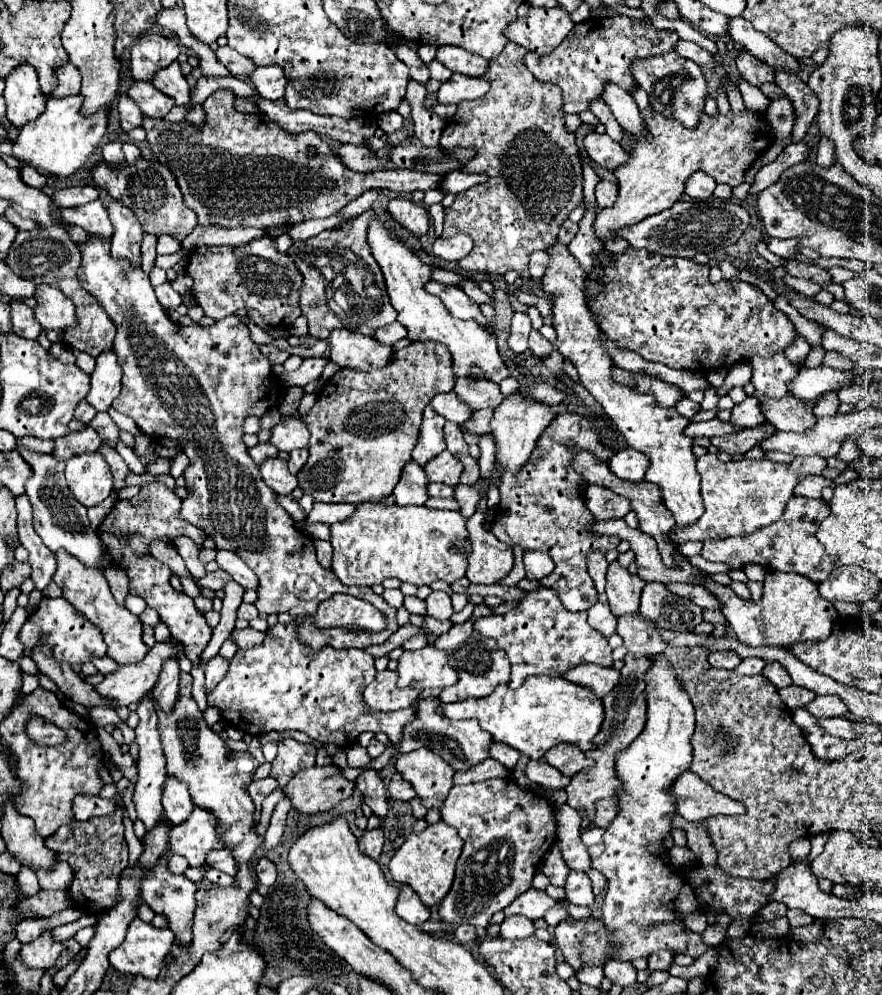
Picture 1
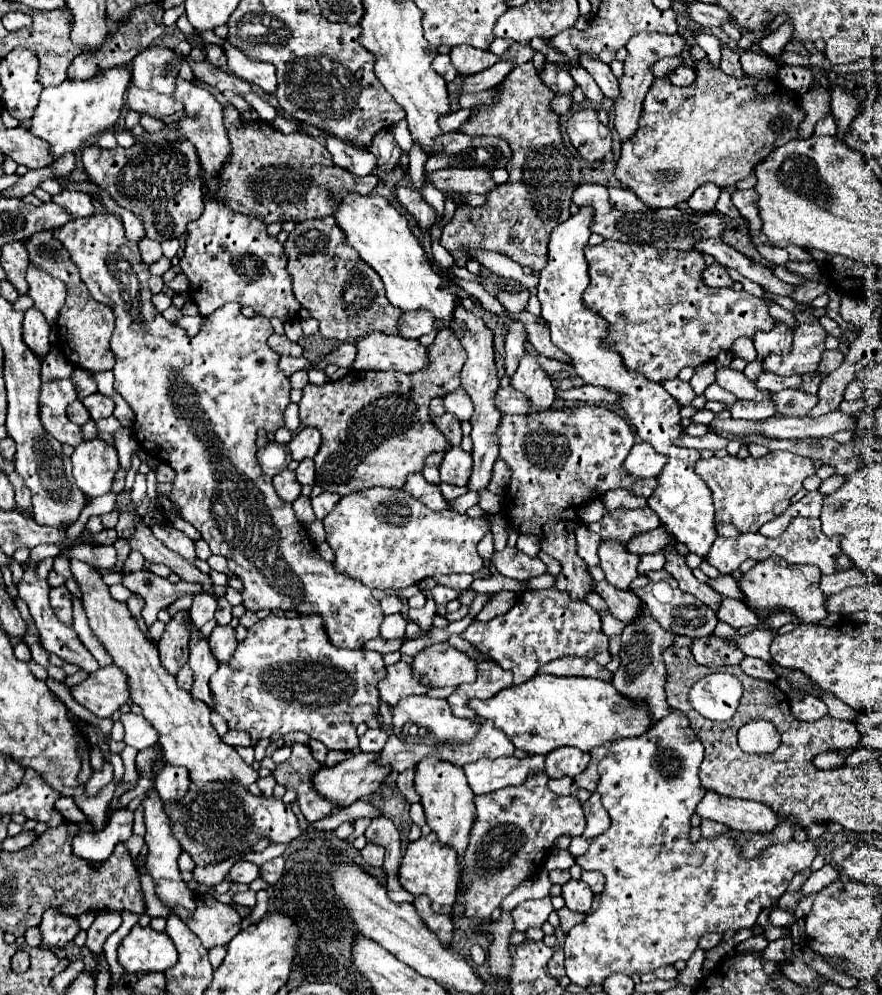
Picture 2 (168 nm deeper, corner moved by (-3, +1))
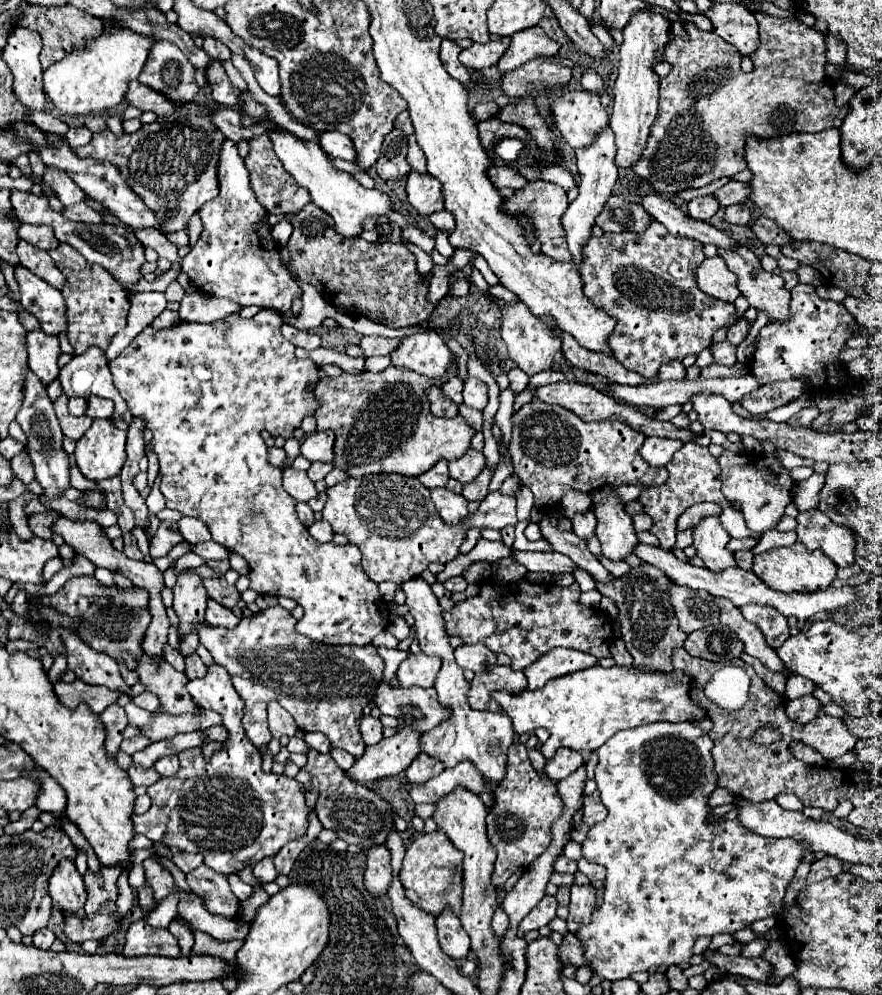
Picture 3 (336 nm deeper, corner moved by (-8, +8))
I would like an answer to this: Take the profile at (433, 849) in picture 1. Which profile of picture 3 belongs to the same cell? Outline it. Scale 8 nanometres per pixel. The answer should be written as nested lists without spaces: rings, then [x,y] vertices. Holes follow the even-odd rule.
[[[431,832],[419,836],[411,848],[407,850],[399,880],[405,888],[405,894],[415,906],[427,910],[427,914],[439,916],[445,906],[453,908],[455,914],[461,910],[461,896],[463,896],[463,854],[451,844],[451,840],[443,832]]]

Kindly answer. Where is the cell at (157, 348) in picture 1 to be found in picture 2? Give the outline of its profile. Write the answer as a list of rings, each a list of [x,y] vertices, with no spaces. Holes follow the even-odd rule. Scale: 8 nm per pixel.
[[[98,213],[98,215],[92,215],[92,217],[86,217],[86,219],[74,219],[74,221],[68,221],[64,227],[56,229],[56,239],[60,239],[64,243],[64,247],[70,251],[70,257],[72,261],[76,263],[76,267],[80,269],[80,275],[82,275],[82,281],[86,283],[90,295],[104,303],[104,305],[110,305],[112,311],[114,311],[114,317],[116,317],[116,327],[114,327],[114,335],[112,335],[112,353],[116,357],[116,365],[114,365],[114,389],[124,397],[124,401],[130,405],[130,409],[134,411],[134,433],[136,433],[136,439],[140,441],[142,449],[146,449],[148,453],[152,453],[156,459],[162,459],[166,461],[174,471],[176,471],[176,479],[174,479],[174,491],[168,495],[170,501],[174,501],[176,505],[180,505],[180,511],[182,511],[182,519],[188,521],[190,525],[194,525],[202,537],[206,539],[206,543],[210,545],[210,551],[216,553],[216,555],[224,555],[228,559],[228,567],[234,575],[238,575],[244,583],[244,591],[242,591],[242,597],[244,597],[244,605],[250,609],[250,611],[260,611],[260,609],[294,609],[298,613],[318,613],[326,619],[326,633],[332,641],[332,645],[336,647],[344,647],[344,649],[360,649],[366,641],[374,639],[380,635],[380,625],[384,621],[384,613],[380,609],[380,601],[376,601],[370,593],[368,587],[364,587],[358,579],[350,579],[346,575],[340,575],[336,573],[336,569],[332,567],[332,563],[326,563],[318,553],[316,553],[316,545],[310,541],[310,535],[308,531],[300,525],[300,521],[296,519],[294,515],[294,509],[290,503],[282,501],[278,497],[278,493],[274,491],[272,487],[272,479],[268,475],[262,473],[258,461],[256,461],[256,431],[258,427],[264,427],[268,433],[274,433],[278,427],[284,425],[282,421],[282,413],[286,409],[286,405],[290,403],[290,381],[288,377],[278,369],[278,359],[280,355],[274,353],[266,339],[272,335],[272,327],[270,327],[270,321],[262,315],[254,315],[252,319],[244,317],[240,313],[240,305],[234,305],[234,303],[226,303],[222,305],[220,309],[216,309],[212,315],[208,315],[198,331],[196,337],[188,337],[186,331],[170,321],[166,321],[162,317],[162,313],[156,311],[154,303],[152,303],[152,293],[150,293],[150,287],[148,287],[148,279],[150,279],[150,269],[148,265],[142,261],[140,257],[140,251],[138,251],[138,243],[136,241],[130,241],[126,239],[126,233],[124,233],[124,223],[110,215],[110,213]]]

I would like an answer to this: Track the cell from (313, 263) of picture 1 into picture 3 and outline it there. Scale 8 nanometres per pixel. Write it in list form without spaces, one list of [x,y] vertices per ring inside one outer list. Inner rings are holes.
[[[307,204],[297,212],[291,224],[293,234],[287,244],[291,252],[291,272],[303,282],[313,284],[335,308],[367,312],[373,320],[391,328],[415,326],[431,316],[433,306],[427,302],[429,286],[419,286],[415,256],[405,244],[387,242],[377,252],[373,244],[361,238],[343,238],[335,232],[331,216],[315,204]]]

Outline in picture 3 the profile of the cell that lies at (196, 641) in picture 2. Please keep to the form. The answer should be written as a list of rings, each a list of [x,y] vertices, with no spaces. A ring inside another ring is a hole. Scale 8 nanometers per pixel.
[[[213,664],[205,678],[189,680],[187,692],[201,710],[213,710],[223,716],[221,726],[229,732],[229,736],[223,742],[223,750],[217,750],[209,760],[203,758],[203,750],[199,748],[181,750],[177,754],[181,762],[179,772],[171,778],[161,778],[147,788],[153,804],[145,814],[133,816],[135,832],[145,834],[153,842],[159,840],[165,846],[177,846],[183,852],[201,854],[205,858],[205,864],[219,874],[239,874],[245,866],[255,866],[255,862],[259,862],[261,858],[275,856],[287,842],[303,836],[309,824],[307,816],[311,810],[305,804],[305,792],[301,790],[297,780],[287,778],[285,774],[263,772],[259,750],[243,734],[243,700],[235,692],[231,678],[227,670],[223,670],[223,666]]]

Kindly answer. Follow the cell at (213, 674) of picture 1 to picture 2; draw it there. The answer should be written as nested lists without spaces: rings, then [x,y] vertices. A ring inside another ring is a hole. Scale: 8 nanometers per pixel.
[[[218,625],[212,631],[212,635],[210,635],[210,651],[218,659],[220,665],[222,665],[222,661],[228,661],[230,659],[230,655],[236,649],[236,645],[238,645],[238,641],[236,641],[234,629],[230,625],[226,625],[226,627]]]

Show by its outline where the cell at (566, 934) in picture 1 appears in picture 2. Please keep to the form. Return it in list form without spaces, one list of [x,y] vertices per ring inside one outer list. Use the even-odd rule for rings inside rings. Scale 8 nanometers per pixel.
[[[562,907],[562,909],[558,911],[558,915],[560,915],[560,929],[562,929],[564,933],[568,933],[574,925],[578,925],[578,923],[582,923],[582,921],[586,919],[584,913],[574,913],[574,911],[566,909],[566,907]]]

